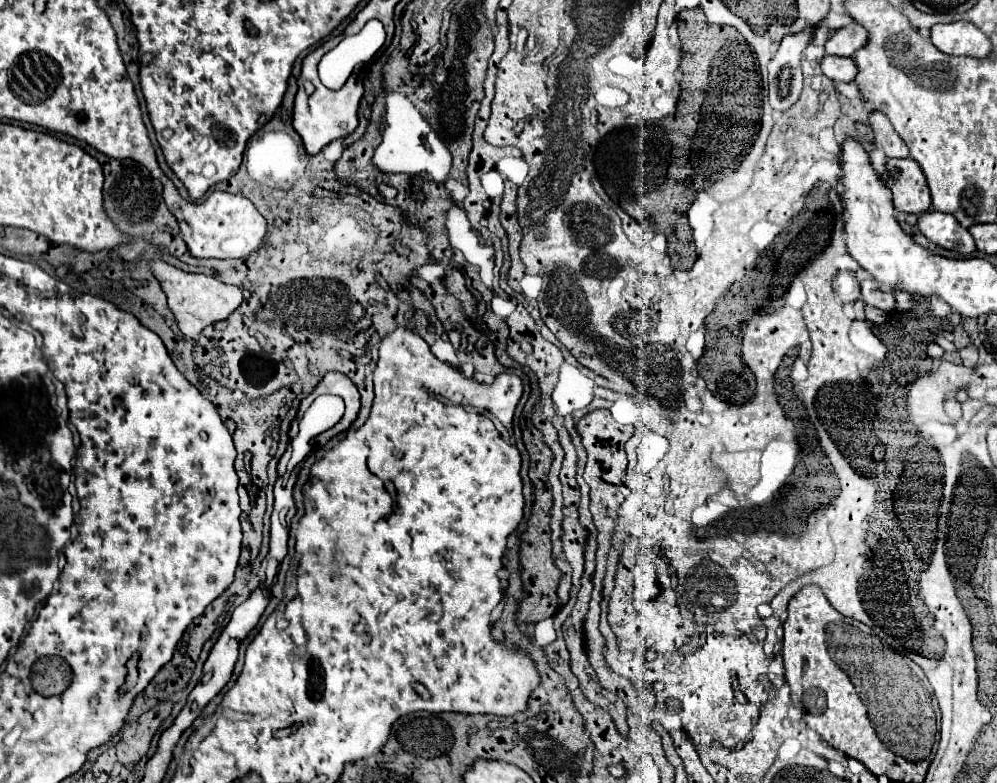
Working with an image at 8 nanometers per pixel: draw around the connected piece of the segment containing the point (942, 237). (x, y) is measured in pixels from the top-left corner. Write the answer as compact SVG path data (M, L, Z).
M937 211L923 213L919 217L919 229L929 241L933 241L943 249L949 249L961 255L969 255L975 251L971 233L963 229L949 213L937 213Z

